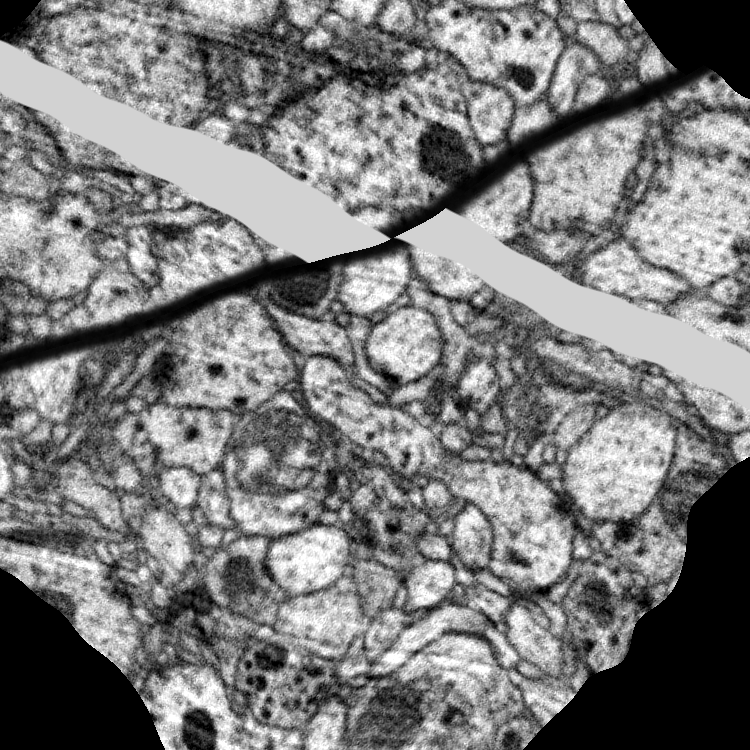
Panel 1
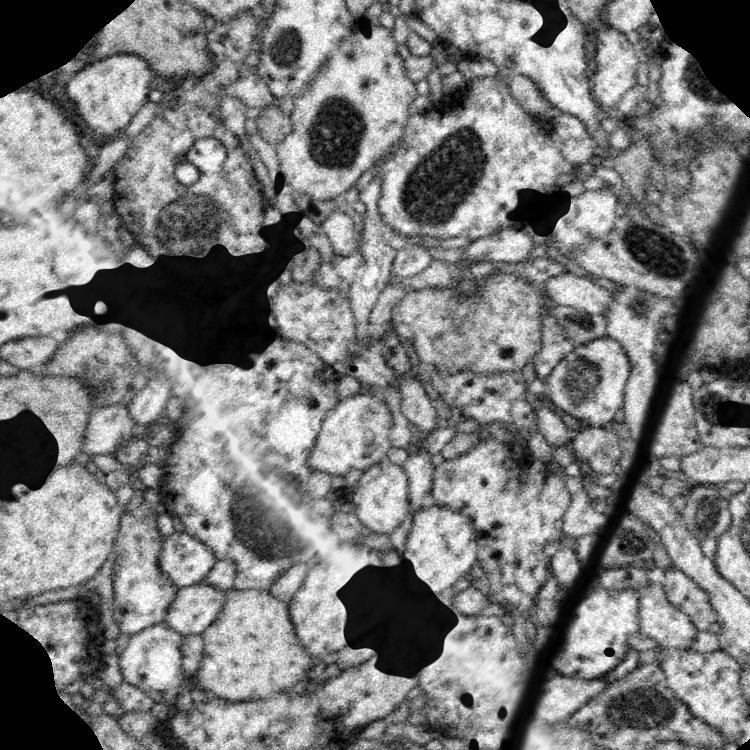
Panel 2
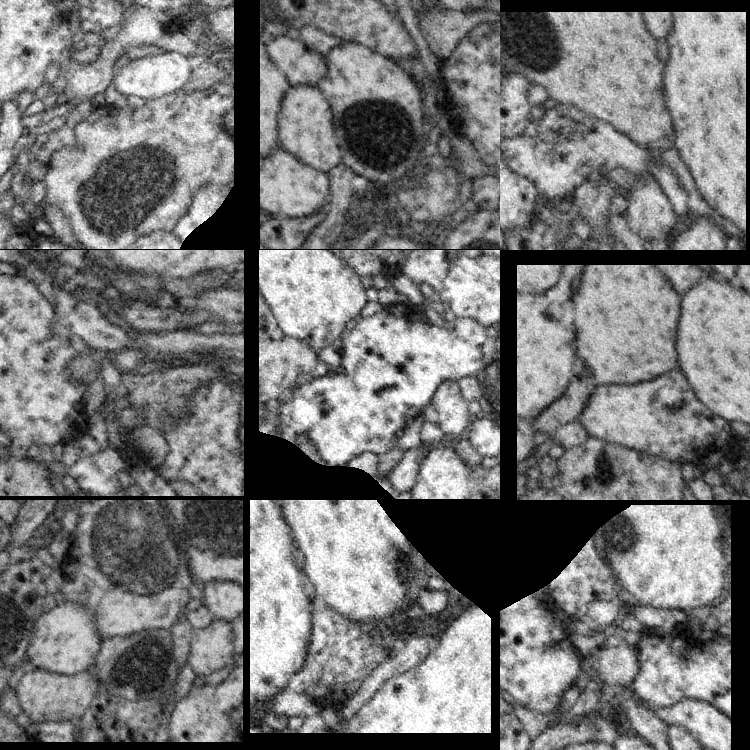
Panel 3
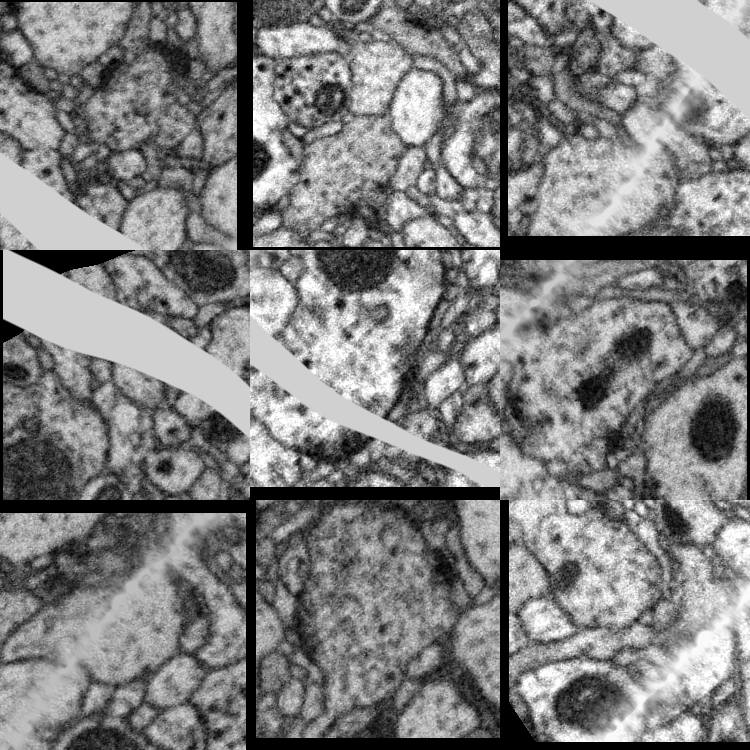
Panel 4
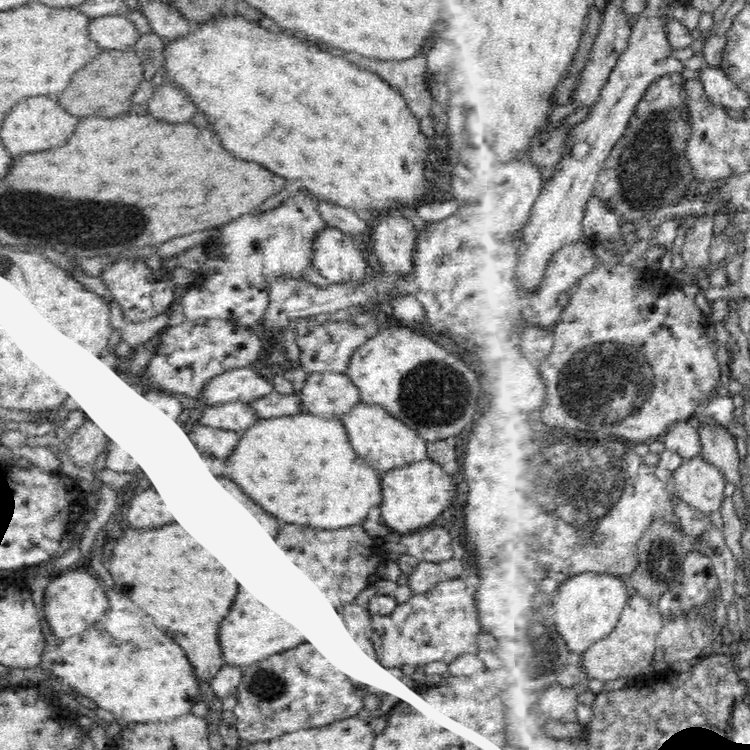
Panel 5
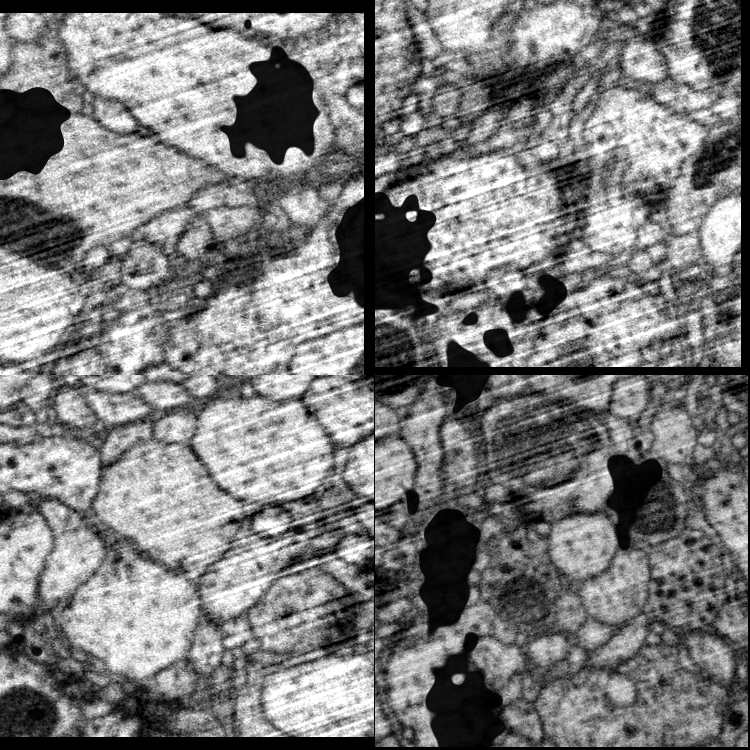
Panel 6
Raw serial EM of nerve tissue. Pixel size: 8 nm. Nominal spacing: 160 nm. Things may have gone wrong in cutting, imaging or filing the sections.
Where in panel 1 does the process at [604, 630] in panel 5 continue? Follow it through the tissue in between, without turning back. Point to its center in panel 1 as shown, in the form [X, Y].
[317, 559]

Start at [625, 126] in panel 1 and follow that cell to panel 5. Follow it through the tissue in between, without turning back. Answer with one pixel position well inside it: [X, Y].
[187, 581]

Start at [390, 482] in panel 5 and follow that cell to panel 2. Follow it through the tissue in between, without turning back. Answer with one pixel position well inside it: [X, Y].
[444, 544]

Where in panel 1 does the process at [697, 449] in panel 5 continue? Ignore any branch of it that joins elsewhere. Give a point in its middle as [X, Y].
[181, 487]

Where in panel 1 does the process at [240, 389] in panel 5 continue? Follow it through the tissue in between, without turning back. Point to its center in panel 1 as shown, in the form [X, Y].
[490, 110]

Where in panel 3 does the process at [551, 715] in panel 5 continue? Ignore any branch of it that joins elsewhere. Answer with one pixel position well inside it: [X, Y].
[489, 440]

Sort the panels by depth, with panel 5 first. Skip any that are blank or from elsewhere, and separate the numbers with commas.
5, 3, 6, 1, 4, 2

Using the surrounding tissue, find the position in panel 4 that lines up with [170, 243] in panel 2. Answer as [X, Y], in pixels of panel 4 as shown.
[408, 535]

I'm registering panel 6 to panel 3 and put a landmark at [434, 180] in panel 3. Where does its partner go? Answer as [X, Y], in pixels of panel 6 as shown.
[470, 342]

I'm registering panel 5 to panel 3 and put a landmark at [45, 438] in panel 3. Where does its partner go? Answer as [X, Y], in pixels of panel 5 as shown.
[582, 270]

